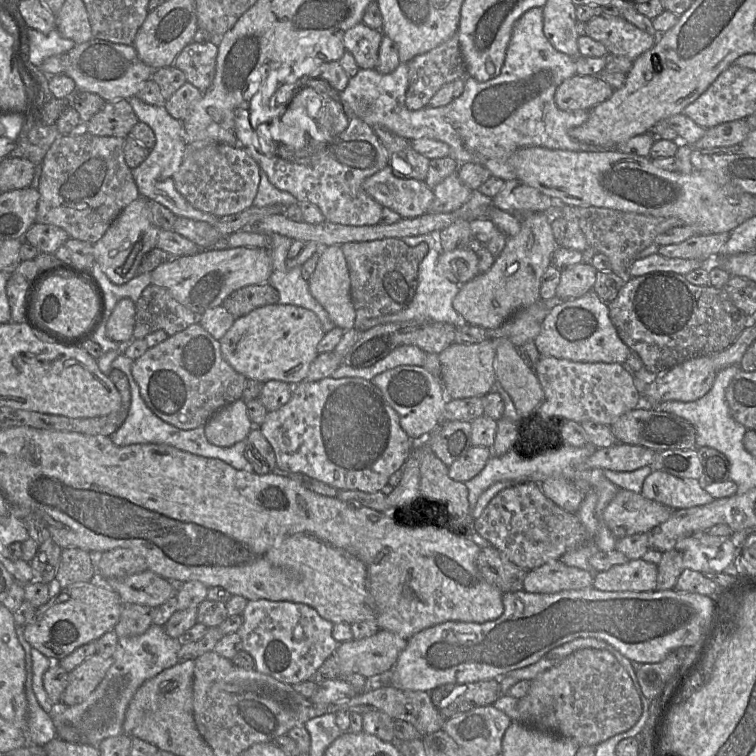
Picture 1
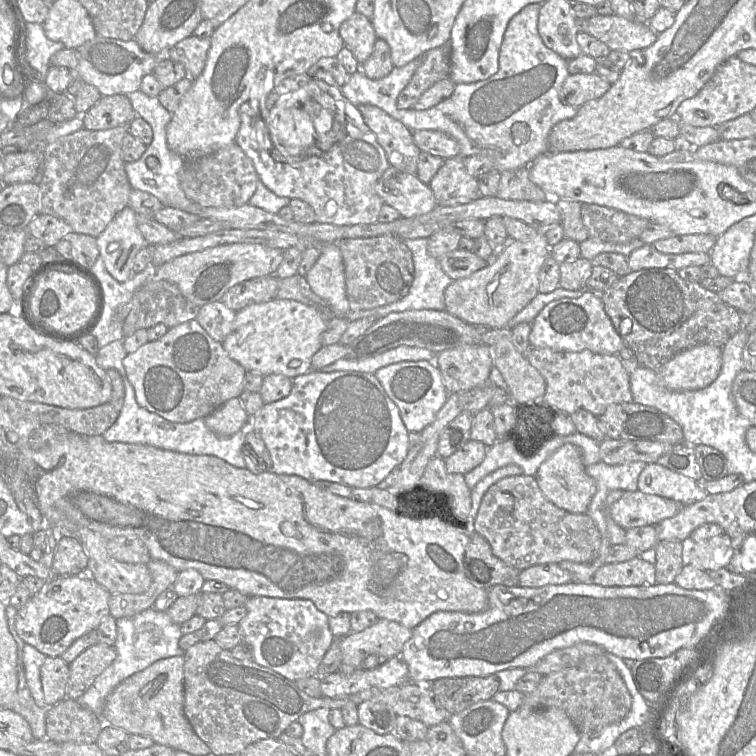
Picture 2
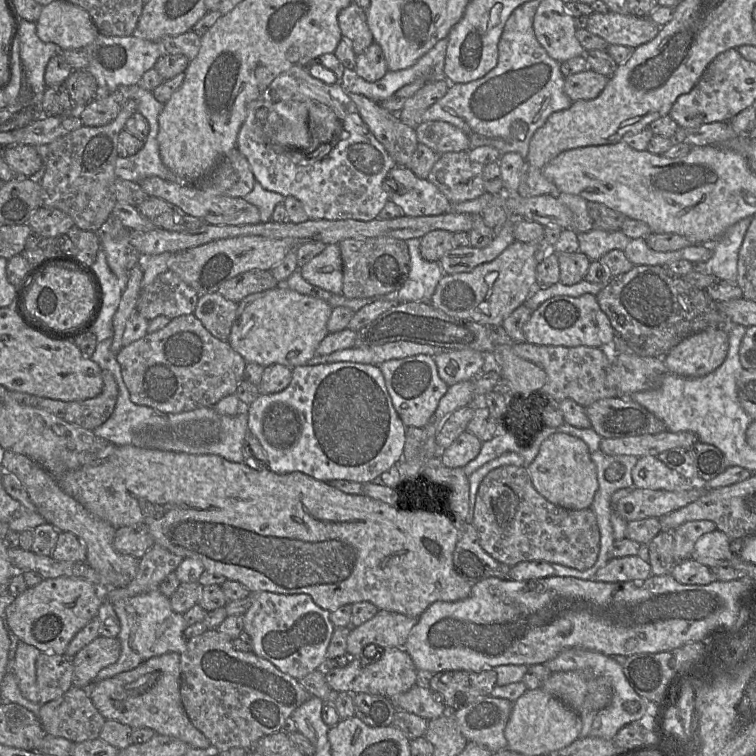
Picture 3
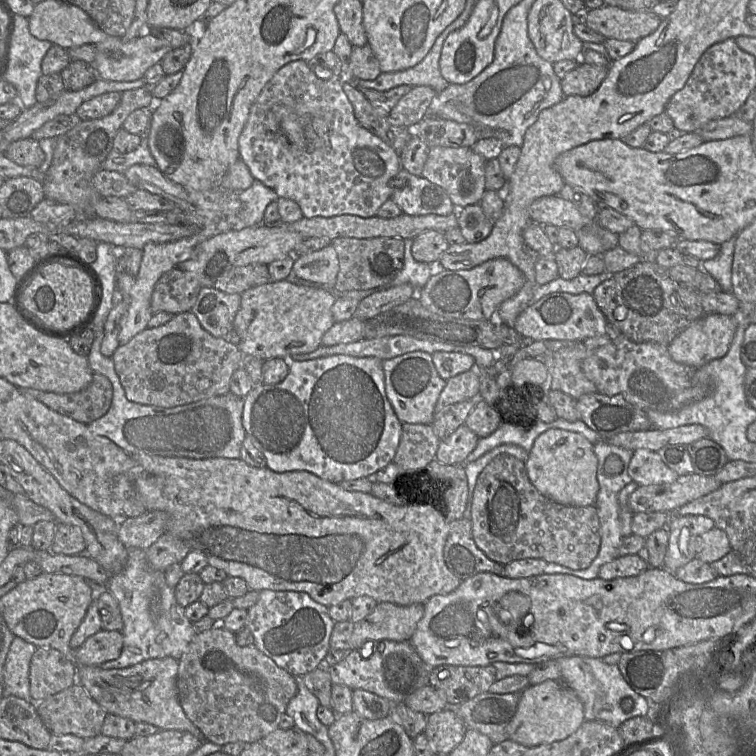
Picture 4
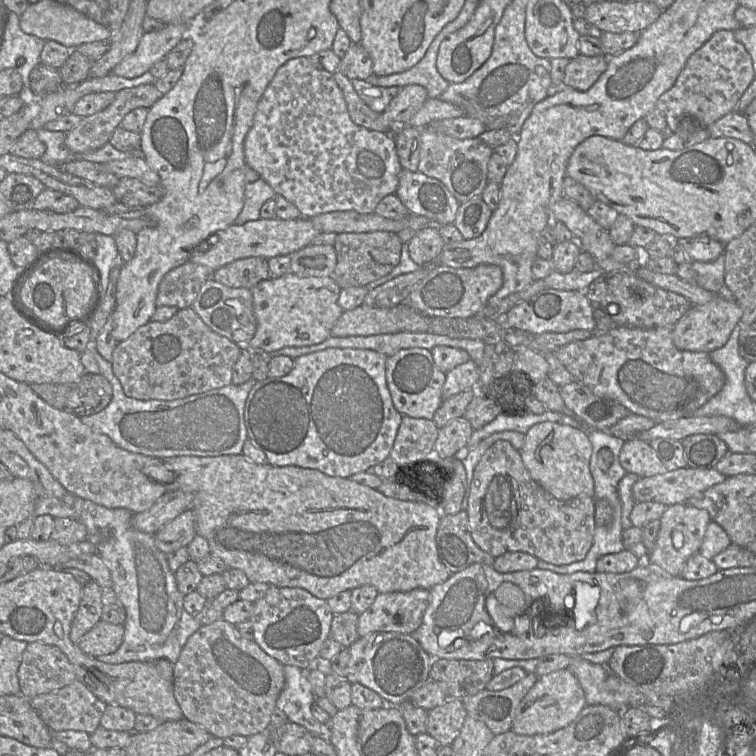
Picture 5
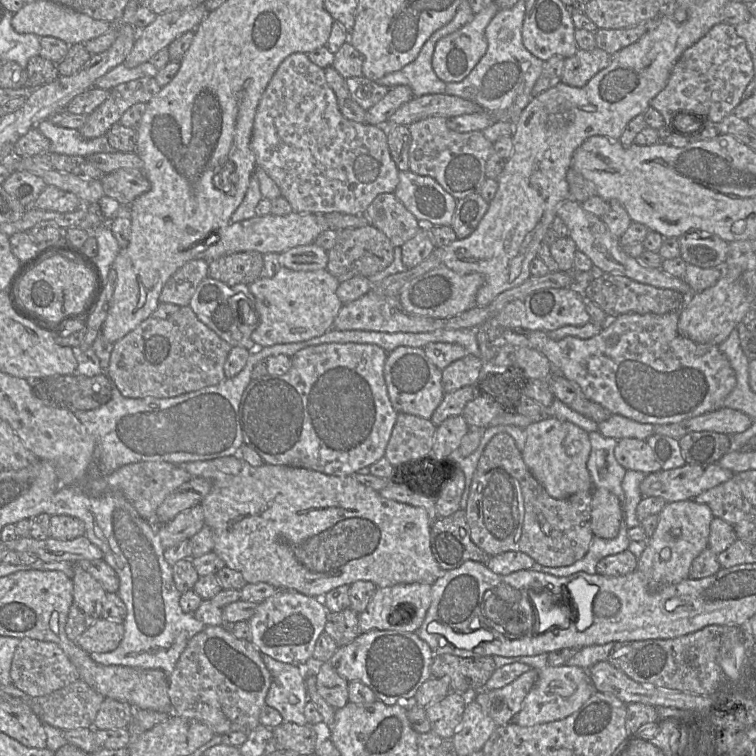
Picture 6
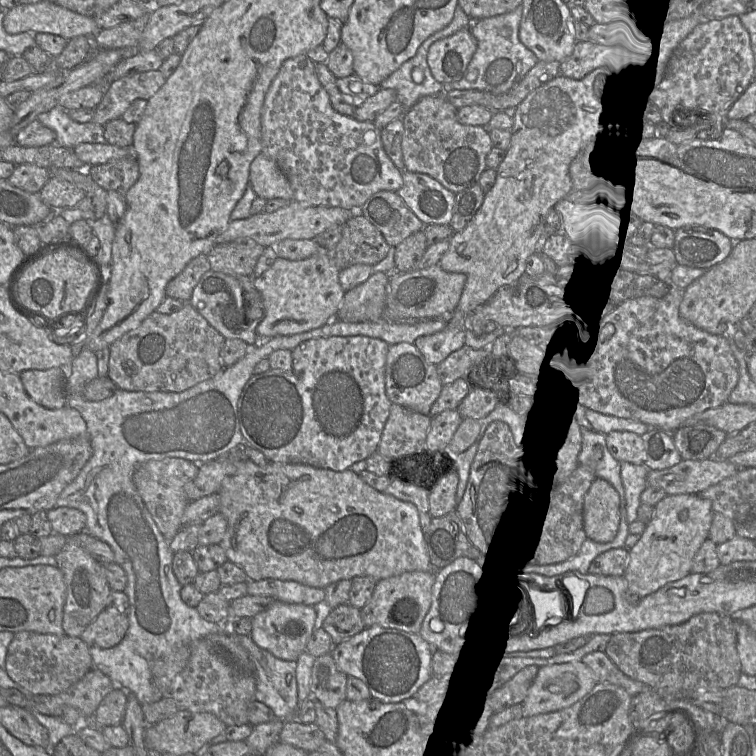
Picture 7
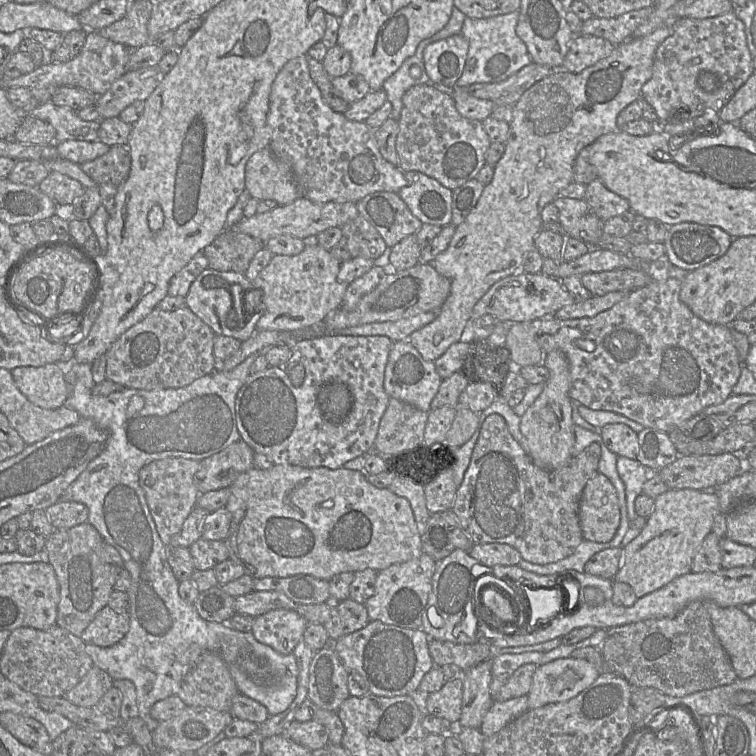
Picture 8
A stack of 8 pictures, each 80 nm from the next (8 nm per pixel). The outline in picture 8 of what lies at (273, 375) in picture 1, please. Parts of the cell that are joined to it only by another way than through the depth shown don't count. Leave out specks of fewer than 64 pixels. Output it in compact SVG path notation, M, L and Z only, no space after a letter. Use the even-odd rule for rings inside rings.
M313 240L308 241L305 249L297 255L274 255L257 278L251 281L263 302L258 306L263 306L263 313L256 329L301 330L321 323L343 302L348 285L338 280L340 264L330 251Z

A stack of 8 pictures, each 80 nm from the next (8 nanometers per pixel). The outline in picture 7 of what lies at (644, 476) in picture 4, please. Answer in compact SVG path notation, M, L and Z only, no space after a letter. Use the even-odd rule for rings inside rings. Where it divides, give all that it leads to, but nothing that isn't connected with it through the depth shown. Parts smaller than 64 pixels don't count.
M612 431L606 434L609 452L619 462L642 465L646 460L646 451L642 437L629 431Z

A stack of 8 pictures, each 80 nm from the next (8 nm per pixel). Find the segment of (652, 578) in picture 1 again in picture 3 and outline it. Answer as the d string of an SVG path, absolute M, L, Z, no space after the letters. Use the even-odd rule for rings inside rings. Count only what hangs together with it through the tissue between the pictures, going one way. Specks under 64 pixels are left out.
M626 556L611 558L607 564L600 568L593 581L599 582L627 582L646 580L652 575L651 565L640 557Z

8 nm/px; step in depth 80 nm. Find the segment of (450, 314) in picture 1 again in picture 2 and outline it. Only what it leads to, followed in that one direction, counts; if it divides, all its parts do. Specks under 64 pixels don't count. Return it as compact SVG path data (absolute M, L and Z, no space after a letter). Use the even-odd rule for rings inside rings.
M427 238L403 240L412 253L415 273L406 297L392 304L374 308L376 319L407 310L445 311L444 293L453 280L443 271L439 260L429 255Z

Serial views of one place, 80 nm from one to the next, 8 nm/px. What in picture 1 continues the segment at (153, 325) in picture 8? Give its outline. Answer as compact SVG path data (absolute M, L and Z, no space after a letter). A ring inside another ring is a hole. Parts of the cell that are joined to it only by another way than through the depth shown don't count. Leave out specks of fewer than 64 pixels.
M199 323L168 336L158 345L148 348L141 357L134 360L132 375L149 409L163 421L183 430L204 426L219 410L241 399L247 380L227 363L221 353L220 342Z

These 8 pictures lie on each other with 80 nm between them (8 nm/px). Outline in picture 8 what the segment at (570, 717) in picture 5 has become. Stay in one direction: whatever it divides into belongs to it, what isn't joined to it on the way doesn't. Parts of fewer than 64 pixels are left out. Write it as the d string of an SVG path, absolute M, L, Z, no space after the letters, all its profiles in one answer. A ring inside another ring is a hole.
M572 657L538 666L527 694L528 708L568 701L589 687L599 674L600 671L589 661Z

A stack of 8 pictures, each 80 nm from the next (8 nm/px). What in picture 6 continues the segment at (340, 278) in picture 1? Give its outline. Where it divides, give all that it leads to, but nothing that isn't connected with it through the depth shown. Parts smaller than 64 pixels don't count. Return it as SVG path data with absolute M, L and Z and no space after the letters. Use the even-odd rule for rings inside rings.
M315 243L296 246L279 254L283 267L294 271L327 269L328 253Z

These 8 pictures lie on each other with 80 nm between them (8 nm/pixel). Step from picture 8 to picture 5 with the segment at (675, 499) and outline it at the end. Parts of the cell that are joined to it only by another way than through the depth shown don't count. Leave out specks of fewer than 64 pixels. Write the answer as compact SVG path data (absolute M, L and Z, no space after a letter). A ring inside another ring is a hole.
M687 503L668 506L660 518L660 529L654 549L643 562L658 567L672 576L680 576L681 571L690 556L699 552L709 523L712 521L709 513Z

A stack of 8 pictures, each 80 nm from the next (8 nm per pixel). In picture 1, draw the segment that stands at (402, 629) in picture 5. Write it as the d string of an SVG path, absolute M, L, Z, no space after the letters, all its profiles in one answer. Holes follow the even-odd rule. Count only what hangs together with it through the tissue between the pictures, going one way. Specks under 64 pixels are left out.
M379 630L368 638L339 643L336 656L340 676L360 674L371 679L393 669L407 640L397 634Z

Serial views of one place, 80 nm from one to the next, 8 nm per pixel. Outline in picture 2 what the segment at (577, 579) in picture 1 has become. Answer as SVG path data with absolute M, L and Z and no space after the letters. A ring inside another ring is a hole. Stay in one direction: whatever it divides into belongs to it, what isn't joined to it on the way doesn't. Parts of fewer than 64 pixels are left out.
M546 563L521 570L518 585L522 587L543 587L567 584L572 581L570 572L562 569L558 563Z

